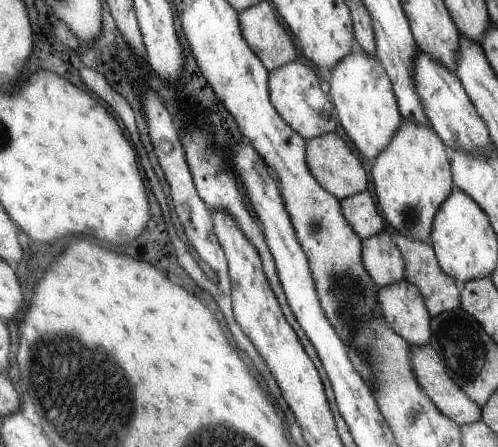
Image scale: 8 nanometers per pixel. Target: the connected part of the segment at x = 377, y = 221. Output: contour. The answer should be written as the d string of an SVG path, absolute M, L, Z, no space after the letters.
M370 190L347 196L342 200L342 209L343 215L360 238L365 239L385 230L384 218L380 216L378 206L370 196Z

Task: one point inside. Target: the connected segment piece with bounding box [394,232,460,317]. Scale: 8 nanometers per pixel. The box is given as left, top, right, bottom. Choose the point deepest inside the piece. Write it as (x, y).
(423, 269)

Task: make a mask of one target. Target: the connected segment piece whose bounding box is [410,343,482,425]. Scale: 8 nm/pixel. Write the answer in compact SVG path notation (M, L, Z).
M430 344L423 345L410 345L411 354L411 370L419 381L419 385L428 398L439 408L444 416L450 420L455 421L458 425L468 424L481 419L482 407L476 404L471 397L463 391L463 389L451 379L450 374L447 372L446 361L442 355Z

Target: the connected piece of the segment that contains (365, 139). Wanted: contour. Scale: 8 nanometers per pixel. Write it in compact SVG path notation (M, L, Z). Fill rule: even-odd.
M358 47L331 70L328 91L339 109L340 124L366 161L374 162L396 136L402 124L399 102L392 90L391 77L383 64Z

